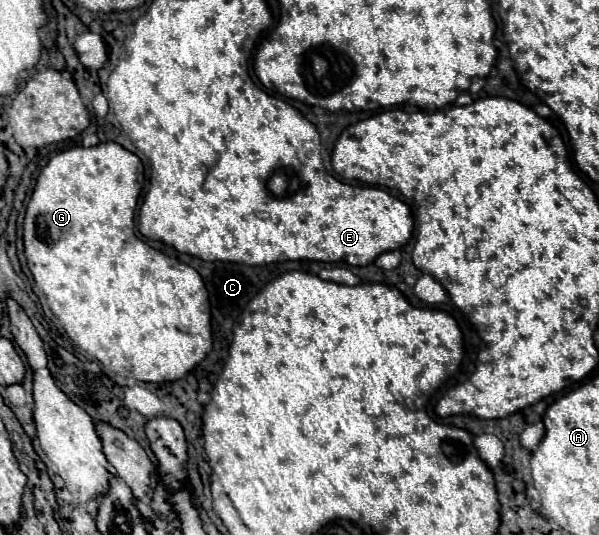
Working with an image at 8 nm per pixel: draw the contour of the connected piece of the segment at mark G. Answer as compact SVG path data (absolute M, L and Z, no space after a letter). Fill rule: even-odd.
M104 142L96 144L90 148L70 148L60 154L50 158L50 162L44 166L40 172L32 198L26 208L26 226L22 232L24 240L24 254L26 254L26 264L34 276L36 286L46 294L46 302L52 310L52 314L62 322L62 326L68 334L68 338L74 342L76 350L87 358L98 360L104 367L103 372L120 386L133 386L142 383L168 383L184 378L190 370L200 363L202 358L210 352L212 348L212 334L210 334L210 304L208 304L208 292L206 286L200 278L200 274L188 266L182 264L176 258L170 258L162 254L160 250L154 250L146 242L142 242L134 234L134 210L138 204L140 190L144 186L144 166L140 158L128 150L124 150L120 144L114 142Z

